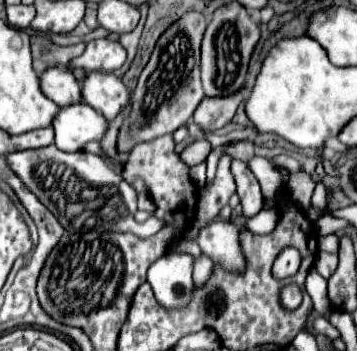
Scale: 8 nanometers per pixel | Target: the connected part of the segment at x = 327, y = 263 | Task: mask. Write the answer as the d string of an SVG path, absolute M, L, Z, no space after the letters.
M319 252L317 260L315 260L315 270L325 278L329 280L333 276L337 268L337 254L329 254L329 252Z

